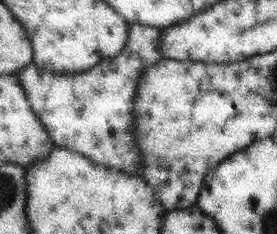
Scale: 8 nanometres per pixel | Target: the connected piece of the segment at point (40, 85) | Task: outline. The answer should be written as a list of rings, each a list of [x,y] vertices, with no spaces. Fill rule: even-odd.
[[[132,23],[128,25],[128,40],[126,41],[122,52],[120,52],[120,54],[117,54],[114,58],[100,61],[99,65],[92,66],[92,69],[89,69],[85,73],[76,73],[73,76],[72,74],[53,74],[46,71],[42,72],[40,71],[40,69],[38,69],[38,67],[36,67],[36,65],[34,65],[33,62],[31,62],[30,65],[24,67],[22,71],[16,74],[19,78],[20,84],[22,85],[22,88],[24,89],[25,97],[27,98],[29,105],[32,107],[32,110],[38,115],[38,118],[42,121],[46,132],[50,135],[50,138],[53,140],[55,146],[64,147],[66,149],[79,152],[86,158],[89,158],[90,160],[102,166],[105,166],[108,169],[113,169],[122,173],[128,173],[129,175],[138,174],[138,176],[140,176],[140,174],[143,174],[143,166],[141,165],[143,164],[143,162],[139,153],[139,148],[136,142],[134,142],[135,136],[132,136],[133,122],[135,121],[135,94],[137,91],[139,78],[141,78],[140,76],[144,74],[145,70],[148,69],[148,67],[164,59],[161,50],[159,49],[160,31],[161,29],[154,28],[153,26],[146,26],[138,23]]]

